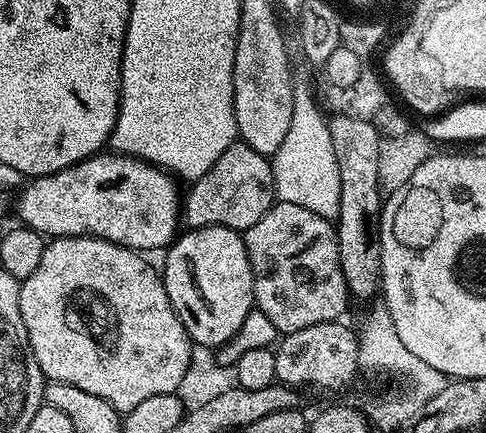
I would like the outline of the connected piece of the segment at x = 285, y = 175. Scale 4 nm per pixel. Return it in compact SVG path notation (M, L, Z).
M301 87L293 90L293 114L291 115L291 131L283 138L279 151L273 154L273 187L276 196L287 203L295 203L299 207L307 207L307 211L315 211L315 215L336 219L340 215L340 175L339 164L336 163L335 150L329 134L329 121L321 114L321 109L313 99L312 93Z

